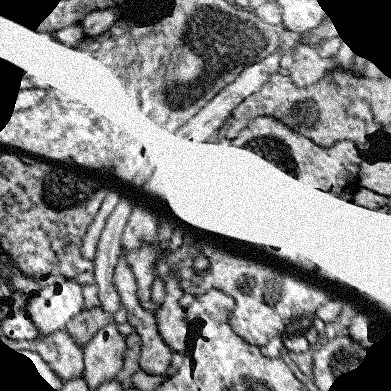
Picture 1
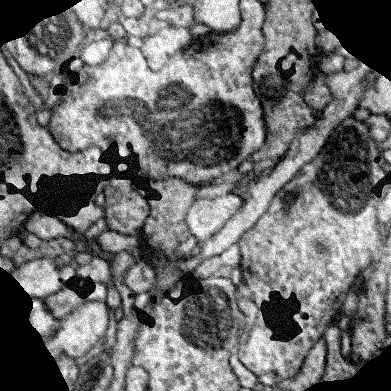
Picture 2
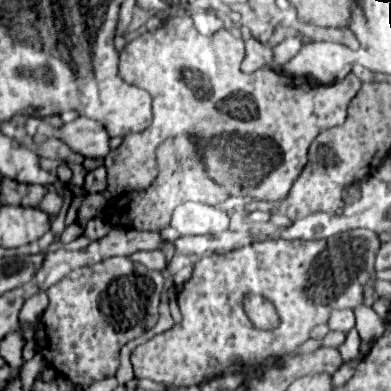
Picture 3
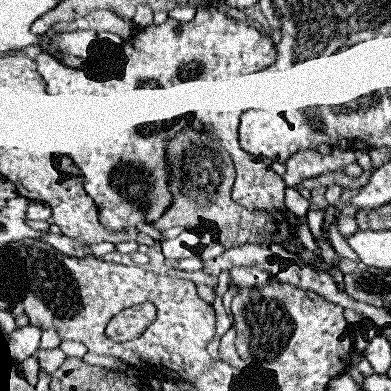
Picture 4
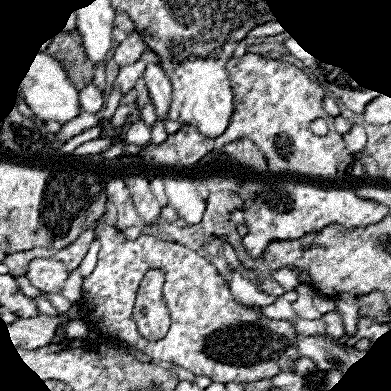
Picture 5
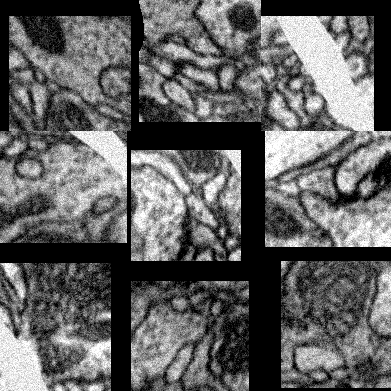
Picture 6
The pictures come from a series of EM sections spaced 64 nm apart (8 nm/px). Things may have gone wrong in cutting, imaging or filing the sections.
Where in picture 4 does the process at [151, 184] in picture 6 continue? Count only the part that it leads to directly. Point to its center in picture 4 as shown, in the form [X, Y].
[300, 340]

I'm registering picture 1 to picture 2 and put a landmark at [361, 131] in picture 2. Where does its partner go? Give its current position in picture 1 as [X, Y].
[268, 25]

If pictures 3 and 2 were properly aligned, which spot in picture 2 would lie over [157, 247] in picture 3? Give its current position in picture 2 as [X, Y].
[197, 260]

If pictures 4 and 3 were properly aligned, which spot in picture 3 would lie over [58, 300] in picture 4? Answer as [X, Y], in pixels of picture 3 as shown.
[333, 284]

